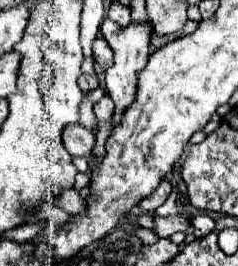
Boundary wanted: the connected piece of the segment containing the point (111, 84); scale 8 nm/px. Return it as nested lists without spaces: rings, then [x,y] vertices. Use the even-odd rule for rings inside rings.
[[[103,23],[101,25],[101,35],[107,39],[115,53],[115,65],[105,71],[105,83],[107,83],[107,93],[115,101],[115,111],[113,111],[113,125],[117,125],[127,111],[127,107],[135,101],[137,95],[137,73],[147,65],[149,61],[149,37],[151,37],[151,27],[147,23],[131,23],[129,29],[121,29],[115,23]]]

